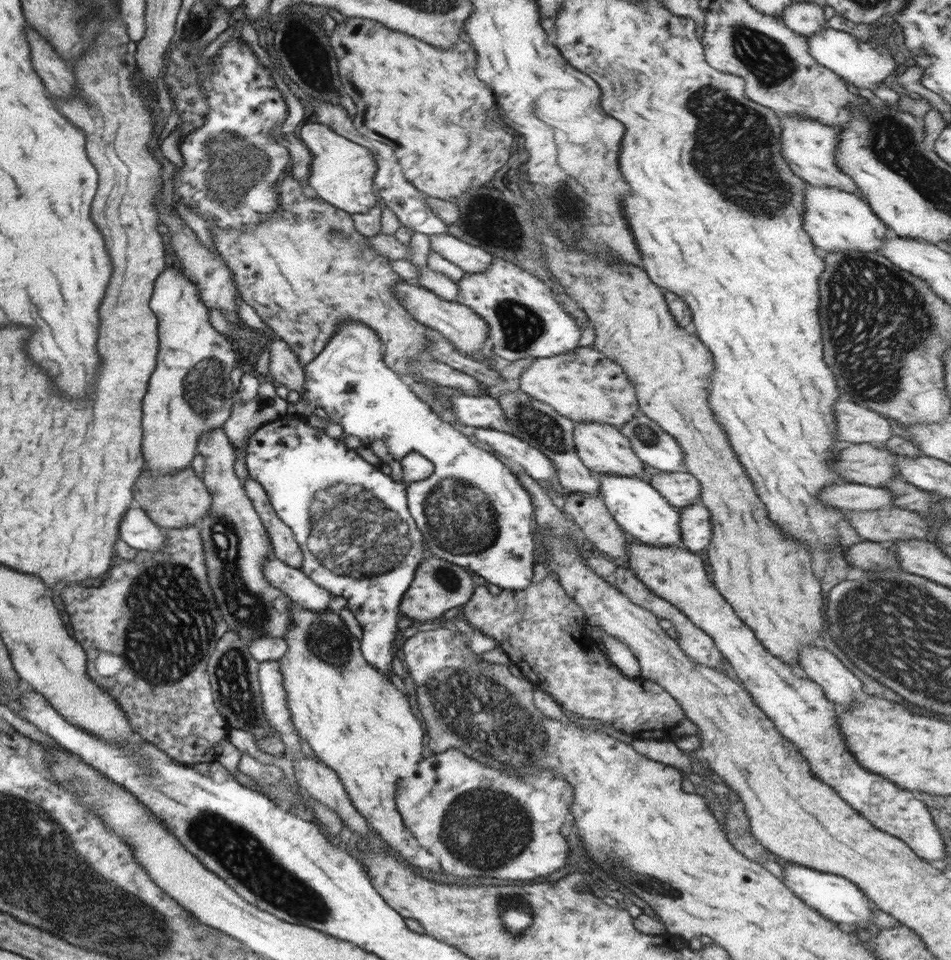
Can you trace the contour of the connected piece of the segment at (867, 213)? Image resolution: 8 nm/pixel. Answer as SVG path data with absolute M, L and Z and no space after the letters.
M807 183L804 197L803 229L811 236L819 252L855 250L879 253L890 229L874 215L866 200L851 192L834 187L814 186Z

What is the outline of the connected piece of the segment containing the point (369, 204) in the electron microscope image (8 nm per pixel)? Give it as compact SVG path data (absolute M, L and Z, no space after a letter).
M322 123L302 126L300 141L312 155L311 173L307 190L320 196L328 205L345 211L350 215L366 214L376 206L376 190L373 183L377 171L374 153L360 144L350 142Z

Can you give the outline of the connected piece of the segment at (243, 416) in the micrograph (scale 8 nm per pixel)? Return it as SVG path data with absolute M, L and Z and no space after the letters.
M264 372L264 380L260 380L260 386L254 398L245 401L236 394L229 419L221 426L229 438L229 441L233 444L236 455L238 454L238 448L244 444L244 440L247 439L248 444L248 438L250 438L262 424L269 423L270 420L276 420L278 416L286 414L289 402L278 397L275 387L276 384L274 380L268 380L268 376L266 376L266 372Z

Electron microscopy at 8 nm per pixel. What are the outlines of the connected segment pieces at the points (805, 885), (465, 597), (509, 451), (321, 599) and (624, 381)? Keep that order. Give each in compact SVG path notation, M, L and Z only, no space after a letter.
M796 863L782 864L784 878L781 881L800 899L804 904L817 910L824 918L837 924L870 924L873 923L872 911L870 911L869 898L853 882L843 876L832 873L820 872Z
M428 558L422 561L414 574L414 581L401 600L400 616L412 619L415 623L432 622L443 616L451 608L465 605L475 590L472 576L446 560Z
M476 427L471 430L477 442L487 444L489 450L512 469L521 468L536 480L549 480L557 474L552 460L512 433Z
M272 557L264 562L266 581L280 589L294 605L307 608L310 612L330 610L328 602L334 597L330 591L315 584L300 569L286 566L282 560Z
M577 346L557 356L532 360L522 369L519 388L527 395L549 404L562 416L577 422L597 422L620 427L641 414L633 384L622 367L592 346Z

